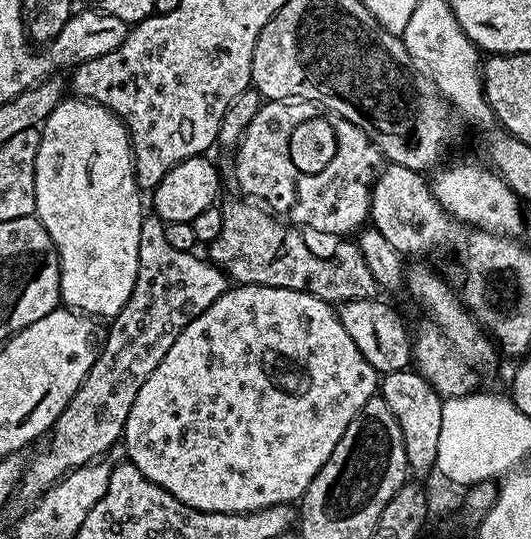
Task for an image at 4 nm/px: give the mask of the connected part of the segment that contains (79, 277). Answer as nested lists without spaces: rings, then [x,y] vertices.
[[[64,98],[49,114],[49,118],[41,125],[41,146],[37,150],[37,162],[35,163],[35,215],[45,226],[49,238],[53,238],[53,246],[59,255],[59,298],[66,307],[84,313],[92,318],[107,316],[114,318],[119,311],[129,302],[129,294],[133,294],[133,286],[137,282],[137,246],[141,246],[141,226],[145,209],[141,197],[139,183],[135,180],[135,161],[131,155],[131,137],[127,134],[127,128],[123,121],[115,116],[109,109],[95,101],[86,98]]]

